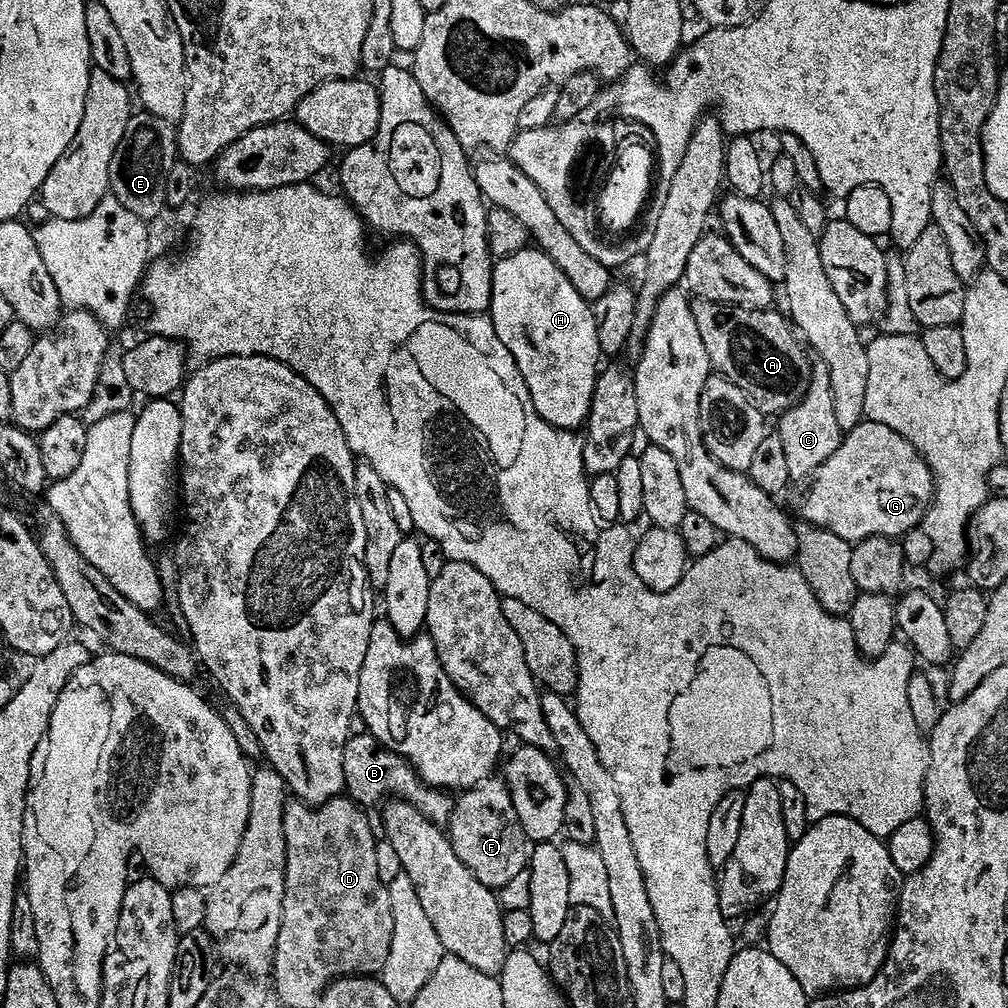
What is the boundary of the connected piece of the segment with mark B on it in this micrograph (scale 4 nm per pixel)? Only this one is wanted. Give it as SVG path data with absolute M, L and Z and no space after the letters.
M371 734L363 735L353 735L344 751L347 795L361 806L369 806L368 804L380 806L393 798L405 800L423 816L430 818L430 822L441 826L447 825L452 816L453 797L445 789L432 788L429 784L425 784L408 761L381 746Z

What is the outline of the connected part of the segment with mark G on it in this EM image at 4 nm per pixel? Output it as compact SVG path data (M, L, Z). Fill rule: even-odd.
M869 420L860 423L843 437L838 450L816 471L808 486L801 519L851 544L870 537L900 538L917 529L923 523L935 493L932 471L916 448L890 427Z

